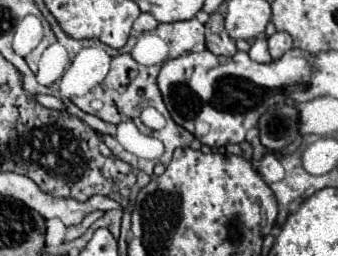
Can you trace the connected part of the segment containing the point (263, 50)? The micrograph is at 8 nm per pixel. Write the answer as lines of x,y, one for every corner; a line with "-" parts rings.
257,38
257,40
253,42
251,50
249,50
249,56
251,56
253,60
257,60
257,62
269,62
271,56
269,56
269,52
267,52
267,40
265,40
265,38

